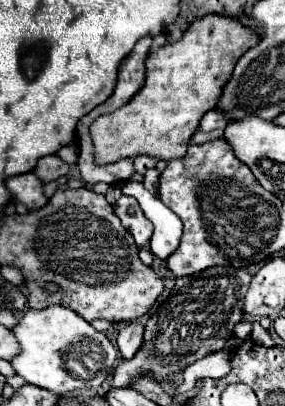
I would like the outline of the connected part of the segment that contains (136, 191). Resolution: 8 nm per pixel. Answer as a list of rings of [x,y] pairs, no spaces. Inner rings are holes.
[[[125,181],[121,185],[121,191],[125,195],[135,197],[139,207],[143,209],[145,217],[155,225],[155,233],[153,233],[153,237],[149,241],[151,253],[155,257],[159,257],[159,259],[167,259],[179,247],[181,233],[183,233],[181,219],[171,209],[167,209],[167,205],[163,205],[159,195],[147,191],[143,187],[143,183]]]

